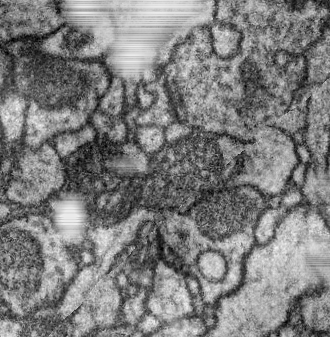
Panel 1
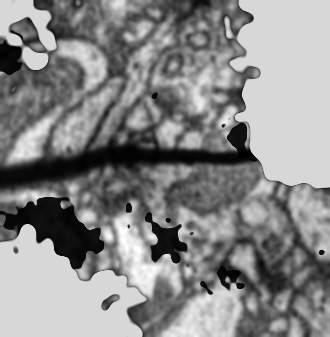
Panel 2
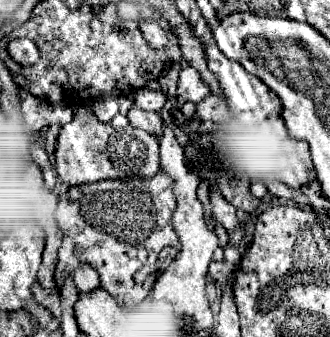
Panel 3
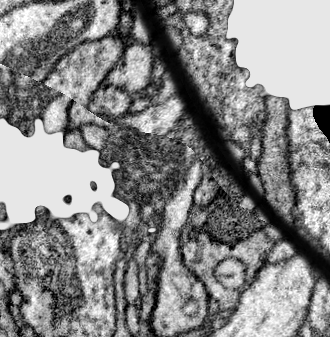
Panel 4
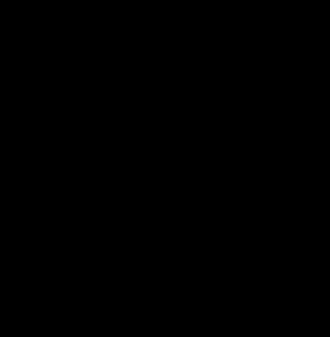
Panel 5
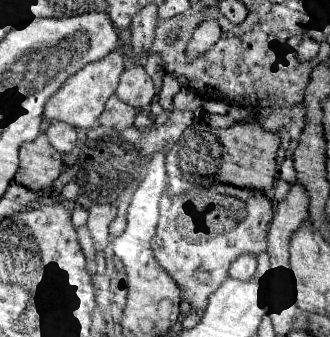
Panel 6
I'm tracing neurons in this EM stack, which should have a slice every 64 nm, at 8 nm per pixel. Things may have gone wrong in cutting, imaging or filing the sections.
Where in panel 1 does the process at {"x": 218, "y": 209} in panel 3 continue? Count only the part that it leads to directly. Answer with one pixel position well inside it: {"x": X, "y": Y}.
{"x": 31, "y": 262}

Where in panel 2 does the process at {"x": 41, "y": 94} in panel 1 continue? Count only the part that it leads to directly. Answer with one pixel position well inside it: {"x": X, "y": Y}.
{"x": 70, "y": 141}

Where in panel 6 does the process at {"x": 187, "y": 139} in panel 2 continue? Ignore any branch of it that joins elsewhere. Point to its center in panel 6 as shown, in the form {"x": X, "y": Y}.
{"x": 112, "y": 164}

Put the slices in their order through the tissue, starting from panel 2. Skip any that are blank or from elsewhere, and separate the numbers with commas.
2, 3, 6, 4, 1

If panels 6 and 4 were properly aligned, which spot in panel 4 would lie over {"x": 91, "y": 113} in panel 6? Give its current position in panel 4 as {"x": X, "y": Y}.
{"x": 84, "y": 98}

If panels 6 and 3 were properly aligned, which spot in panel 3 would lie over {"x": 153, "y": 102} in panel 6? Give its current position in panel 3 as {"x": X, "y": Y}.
{"x": 176, "y": 102}

